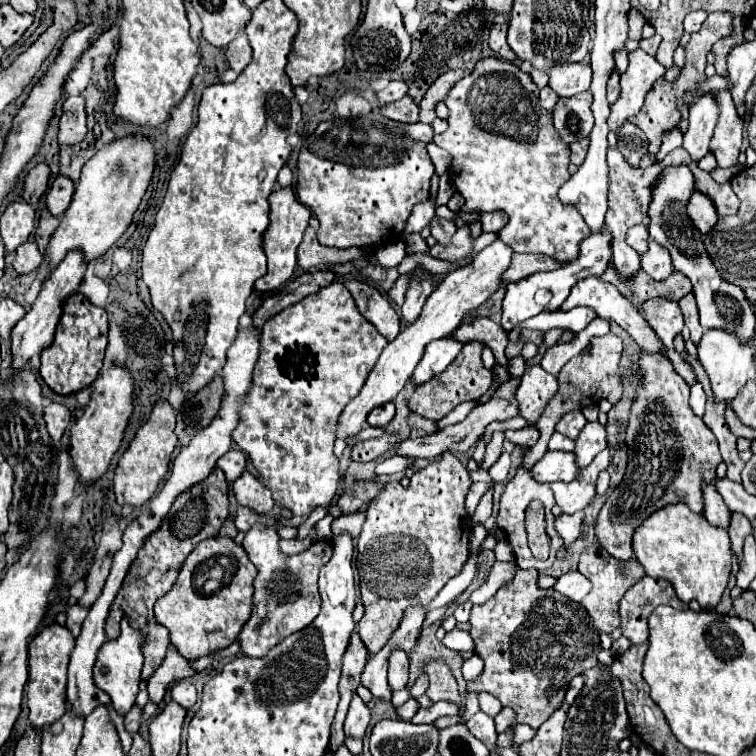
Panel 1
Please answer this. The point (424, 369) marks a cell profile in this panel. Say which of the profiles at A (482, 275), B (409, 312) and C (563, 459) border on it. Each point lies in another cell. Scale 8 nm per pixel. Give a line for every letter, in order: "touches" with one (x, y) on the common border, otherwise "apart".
A: touches (424, 351)
B: apart
C: apart

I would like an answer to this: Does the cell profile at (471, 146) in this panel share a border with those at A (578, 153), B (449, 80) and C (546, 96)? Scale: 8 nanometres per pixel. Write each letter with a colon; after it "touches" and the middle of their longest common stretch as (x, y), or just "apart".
A: touches (569, 153)
B: touches (454, 85)
C: touches (541, 104)

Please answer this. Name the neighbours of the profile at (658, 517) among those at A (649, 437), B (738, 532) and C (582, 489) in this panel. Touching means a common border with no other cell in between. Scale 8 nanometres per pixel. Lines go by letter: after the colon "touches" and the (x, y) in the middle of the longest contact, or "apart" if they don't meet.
A: touches (657, 510)
B: touches (730, 541)
C: apart

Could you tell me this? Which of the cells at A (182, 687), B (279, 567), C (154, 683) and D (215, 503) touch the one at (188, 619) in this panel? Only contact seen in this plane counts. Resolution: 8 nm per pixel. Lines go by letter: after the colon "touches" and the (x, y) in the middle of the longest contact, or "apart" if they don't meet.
A: apart
B: touches (253, 587)
C: touches (182, 654)
D: touches (167, 592)

